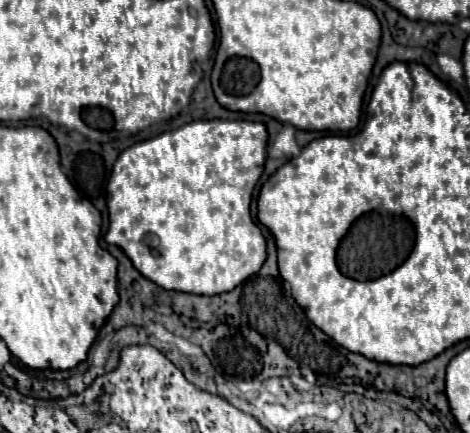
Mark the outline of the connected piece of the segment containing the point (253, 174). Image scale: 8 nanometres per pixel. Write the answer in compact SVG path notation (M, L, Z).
M199 120L199 122L189 122L173 132L165 132L157 138L139 142L129 146L127 150L123 150L117 158L117 162L113 164L111 170L111 178L107 182L107 208L109 212L109 229L105 234L105 242L107 244L115 244L119 246L129 260L133 262L133 266L151 282L155 282L157 286L165 288L165 290L177 290L177 292L191 292L191 294L203 294L203 296L215 296L215 294L223 294L233 290L235 286L239 286L241 282L245 282L249 276L257 274L263 260L267 258L267 244L265 238L261 234L261 230L253 224L251 214L249 214L249 204L251 204L251 194L253 188L263 172L263 164L265 164L265 144L267 144L267 130L261 122L233 122L233 120Z

